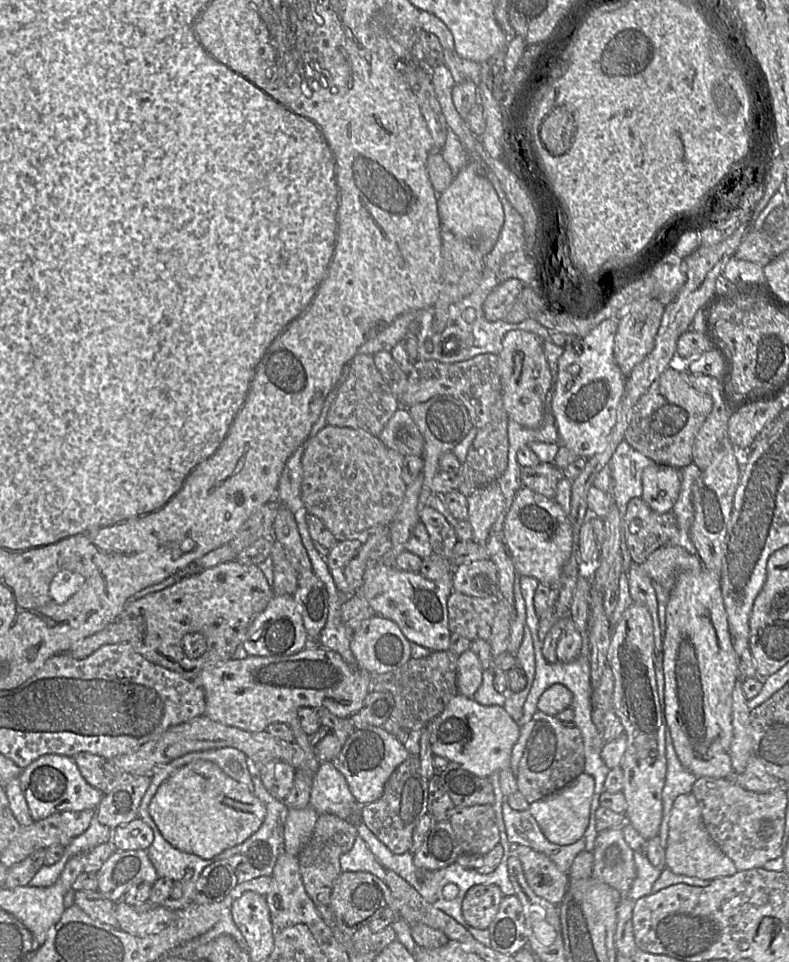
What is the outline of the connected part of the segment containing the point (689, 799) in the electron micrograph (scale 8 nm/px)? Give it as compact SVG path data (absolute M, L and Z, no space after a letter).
M692 793L679 795L673 802L664 849L665 868L674 874L714 880L738 872L733 861L722 852L706 830L700 806Z

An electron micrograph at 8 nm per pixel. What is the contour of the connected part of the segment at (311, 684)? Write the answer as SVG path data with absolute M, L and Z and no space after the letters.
M308 646L291 655L232 658L205 668L194 680L205 692L208 718L249 732L266 731L269 724L282 722L291 728L294 741L306 753L313 753L310 736L300 727L298 709L325 707L335 716L349 717L362 708L370 676L347 664L334 650Z

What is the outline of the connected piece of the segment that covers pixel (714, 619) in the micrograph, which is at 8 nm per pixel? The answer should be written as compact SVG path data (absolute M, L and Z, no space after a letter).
M704 568L700 572L682 572L678 575L676 584L671 591L669 602L668 602L667 609L666 609L666 632L665 632L665 636L663 637L663 674L664 674L665 721L666 721L668 732L669 732L671 739L672 739L672 743L674 745L675 752L676 752L679 760L681 761L682 765L689 772L691 772L694 776L696 776L697 778L698 777L708 777L708 778L717 778L717 779L723 778L723 779L725 779L734 773L742 773L745 770L745 766L746 766L746 762L748 760L748 757L749 757L749 755L751 755L750 720L749 720L749 725L747 728L746 728L746 726L744 726L740 722L737 722L737 717L735 716L735 713L734 713L734 707L732 709L732 702L733 702L733 691L734 691L736 684L741 683L741 685L742 685L743 679L748 679L748 678L743 678L742 675L740 674L740 671L738 668L736 654L735 654L733 644L732 644L732 637L730 634L727 613L725 610L724 600L723 600L722 591L721 591L721 578L719 575L712 573L710 571L707 571Z

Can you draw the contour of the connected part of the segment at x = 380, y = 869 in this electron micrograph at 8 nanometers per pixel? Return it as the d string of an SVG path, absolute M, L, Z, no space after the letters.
M360 837L356 838L351 850L341 856L340 867L342 872L369 872L381 880L383 880L386 870Z

